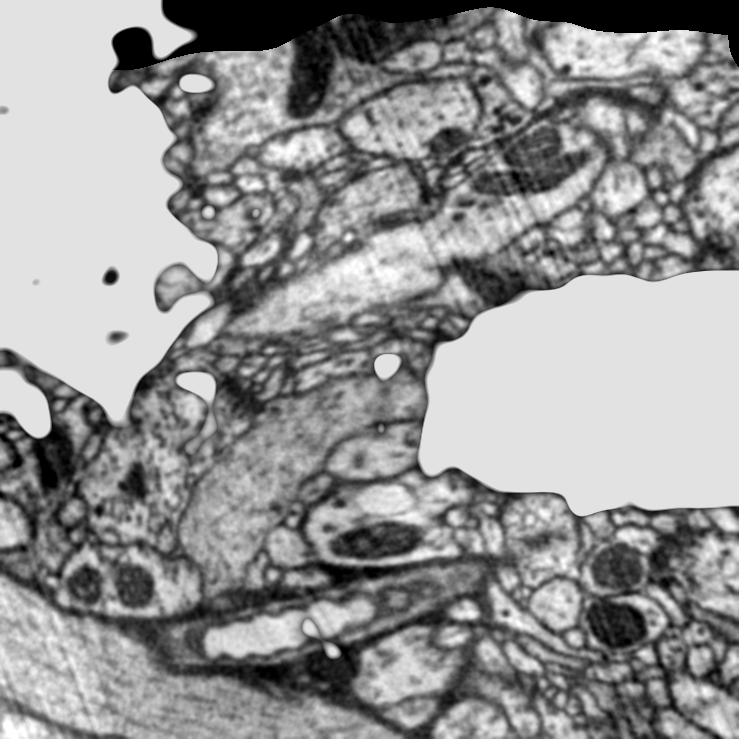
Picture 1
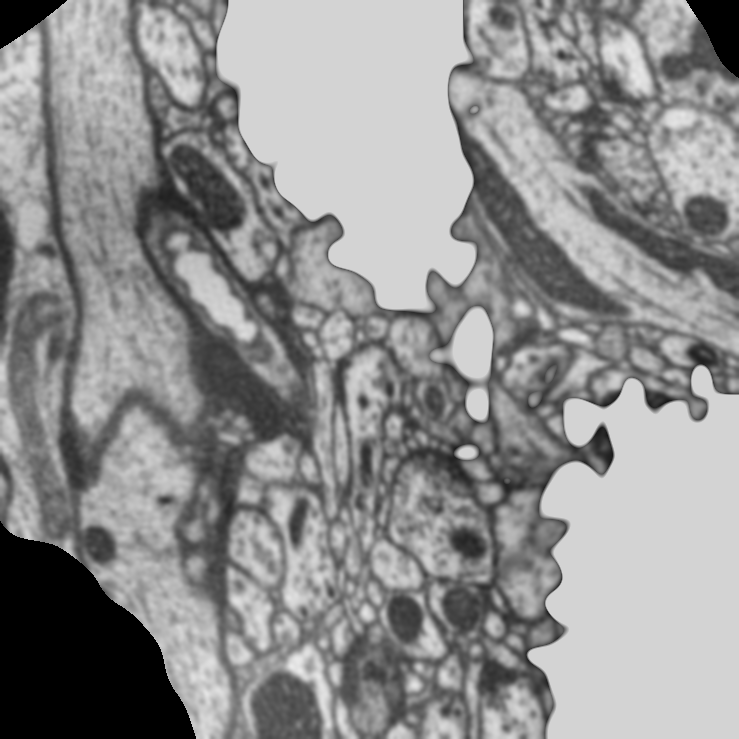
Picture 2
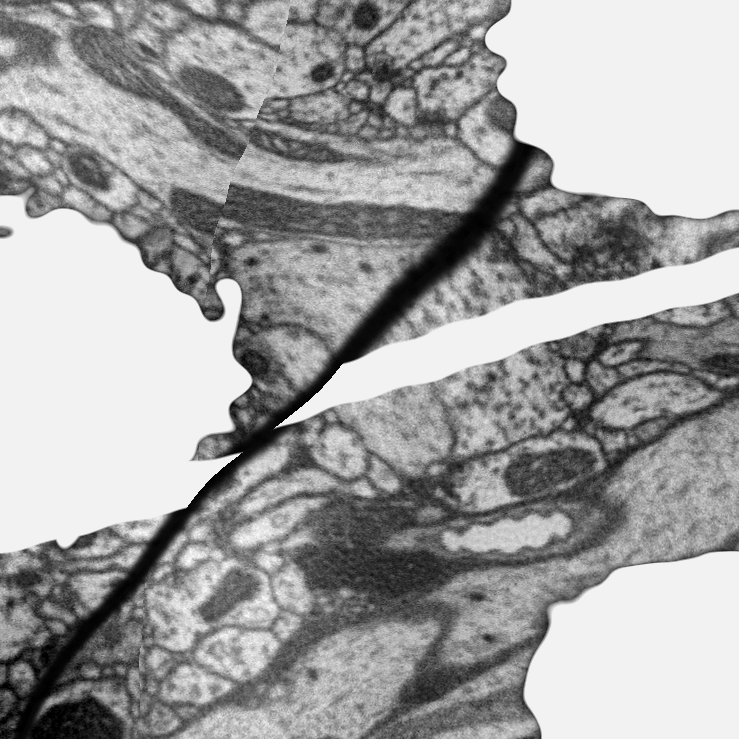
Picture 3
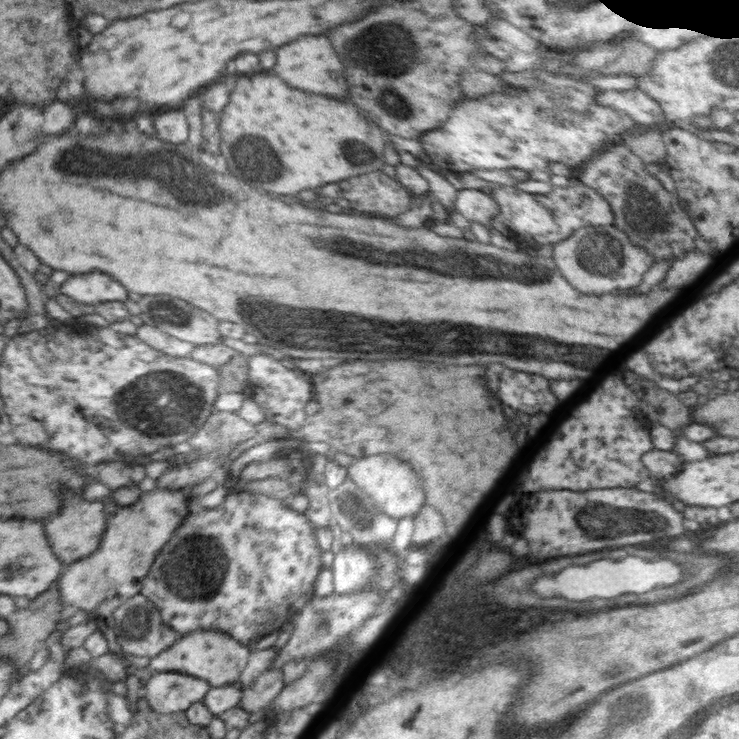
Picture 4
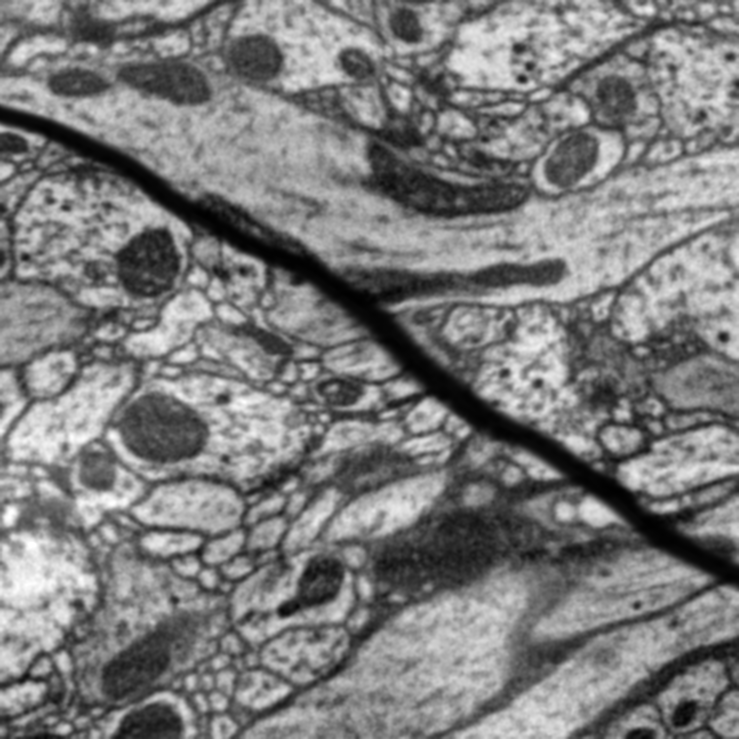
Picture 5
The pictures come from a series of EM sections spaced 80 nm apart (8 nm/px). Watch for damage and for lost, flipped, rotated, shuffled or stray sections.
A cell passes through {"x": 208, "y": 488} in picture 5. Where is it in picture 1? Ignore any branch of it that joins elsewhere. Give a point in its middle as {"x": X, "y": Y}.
{"x": 556, "y": 606}

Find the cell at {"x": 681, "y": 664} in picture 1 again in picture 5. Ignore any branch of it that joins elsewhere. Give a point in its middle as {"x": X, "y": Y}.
{"x": 15, "y": 700}

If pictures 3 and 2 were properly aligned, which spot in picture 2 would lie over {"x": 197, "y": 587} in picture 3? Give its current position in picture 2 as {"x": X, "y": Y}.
{"x": 319, "y": 543}

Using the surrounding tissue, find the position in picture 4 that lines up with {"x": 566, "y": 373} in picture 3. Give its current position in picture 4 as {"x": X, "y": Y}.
{"x": 656, "y": 440}

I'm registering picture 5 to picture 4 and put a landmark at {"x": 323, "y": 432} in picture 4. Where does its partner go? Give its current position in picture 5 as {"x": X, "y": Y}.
{"x": 286, "y": 328}

